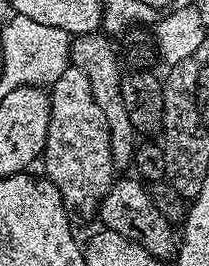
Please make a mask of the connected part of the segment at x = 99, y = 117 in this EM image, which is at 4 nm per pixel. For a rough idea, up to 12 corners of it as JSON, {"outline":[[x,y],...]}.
{"outline":[[73,66],[49,85],[44,153],[67,212],[116,181],[104,110]]}

